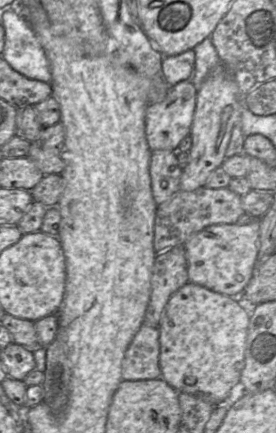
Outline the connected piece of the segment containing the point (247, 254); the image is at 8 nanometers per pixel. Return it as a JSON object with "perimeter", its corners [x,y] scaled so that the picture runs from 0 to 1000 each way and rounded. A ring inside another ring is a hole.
{"perimeter":[[[942,503],[899,520],[764,520],[696,543],[667,564],[685,651],[830,686],[870,686],[931,607]]]}

